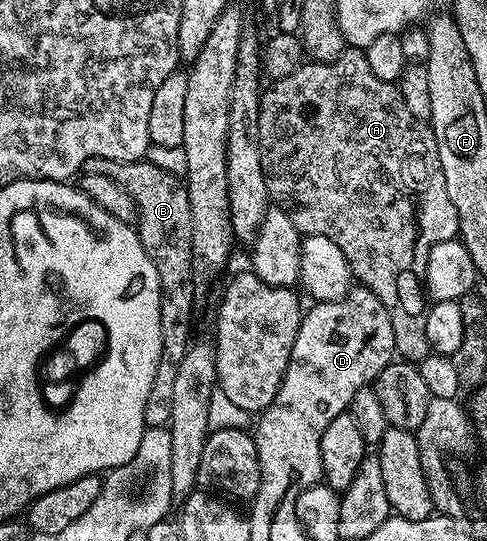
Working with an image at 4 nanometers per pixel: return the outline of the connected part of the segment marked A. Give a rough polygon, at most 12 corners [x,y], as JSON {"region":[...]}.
{"region":[[364,49],[264,87],[270,203],[432,355],[399,279],[459,234],[430,123]]}

